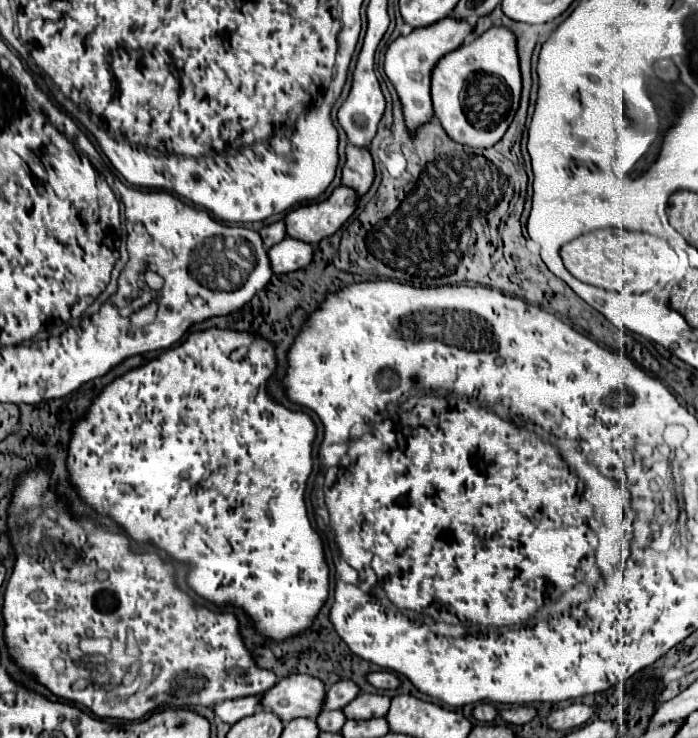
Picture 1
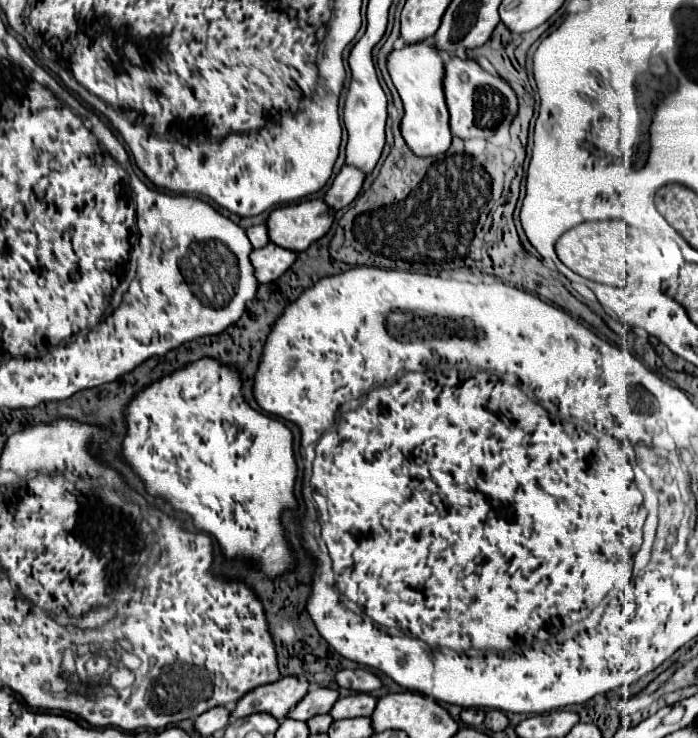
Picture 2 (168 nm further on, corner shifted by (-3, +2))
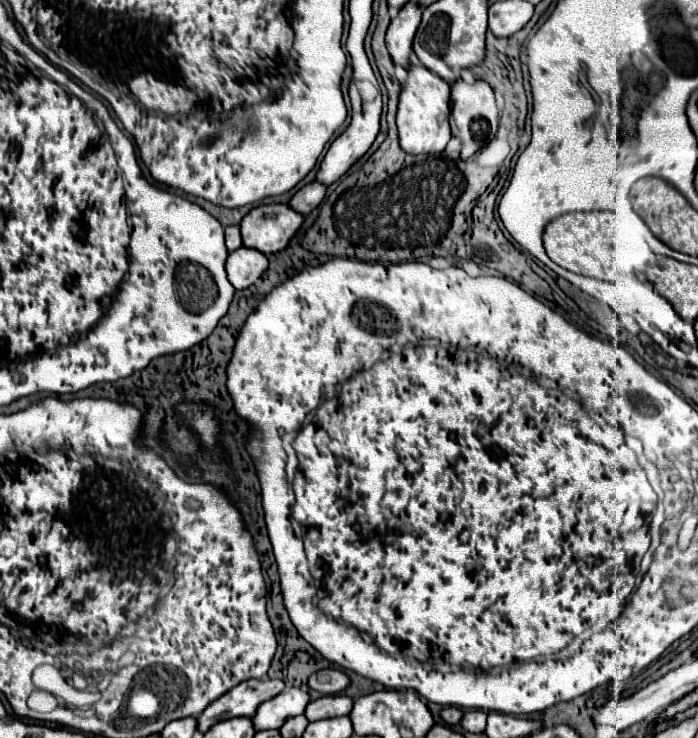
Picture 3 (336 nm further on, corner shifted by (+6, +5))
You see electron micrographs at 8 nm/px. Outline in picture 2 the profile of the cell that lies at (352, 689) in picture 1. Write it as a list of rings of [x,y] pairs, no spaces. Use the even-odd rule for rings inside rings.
[[[309,688],[307,696],[303,696],[301,704],[297,704],[297,708],[293,708],[293,712],[287,718],[305,722],[311,716],[327,714],[337,698],[339,698],[337,690],[329,690],[329,688]]]

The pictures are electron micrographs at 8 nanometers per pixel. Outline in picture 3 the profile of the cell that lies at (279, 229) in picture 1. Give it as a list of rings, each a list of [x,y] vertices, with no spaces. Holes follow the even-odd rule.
[[[226,227],[226,247],[230,251],[236,251],[242,247],[242,235],[240,235],[240,227]]]

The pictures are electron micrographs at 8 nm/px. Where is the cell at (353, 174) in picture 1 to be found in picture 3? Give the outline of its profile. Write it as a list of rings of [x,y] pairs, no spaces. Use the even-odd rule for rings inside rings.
[[[318,181],[308,183],[308,185],[304,185],[304,187],[290,199],[288,205],[290,205],[292,209],[308,215],[310,211],[314,211],[314,209],[324,201],[326,189],[328,189],[328,185],[324,185],[324,183],[318,183]]]

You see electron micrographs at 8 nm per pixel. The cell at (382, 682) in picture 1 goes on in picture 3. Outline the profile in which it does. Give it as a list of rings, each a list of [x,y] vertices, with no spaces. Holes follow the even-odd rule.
[[[322,669],[308,679],[308,685],[320,693],[330,695],[330,693],[344,691],[350,685],[350,677],[338,669]]]

